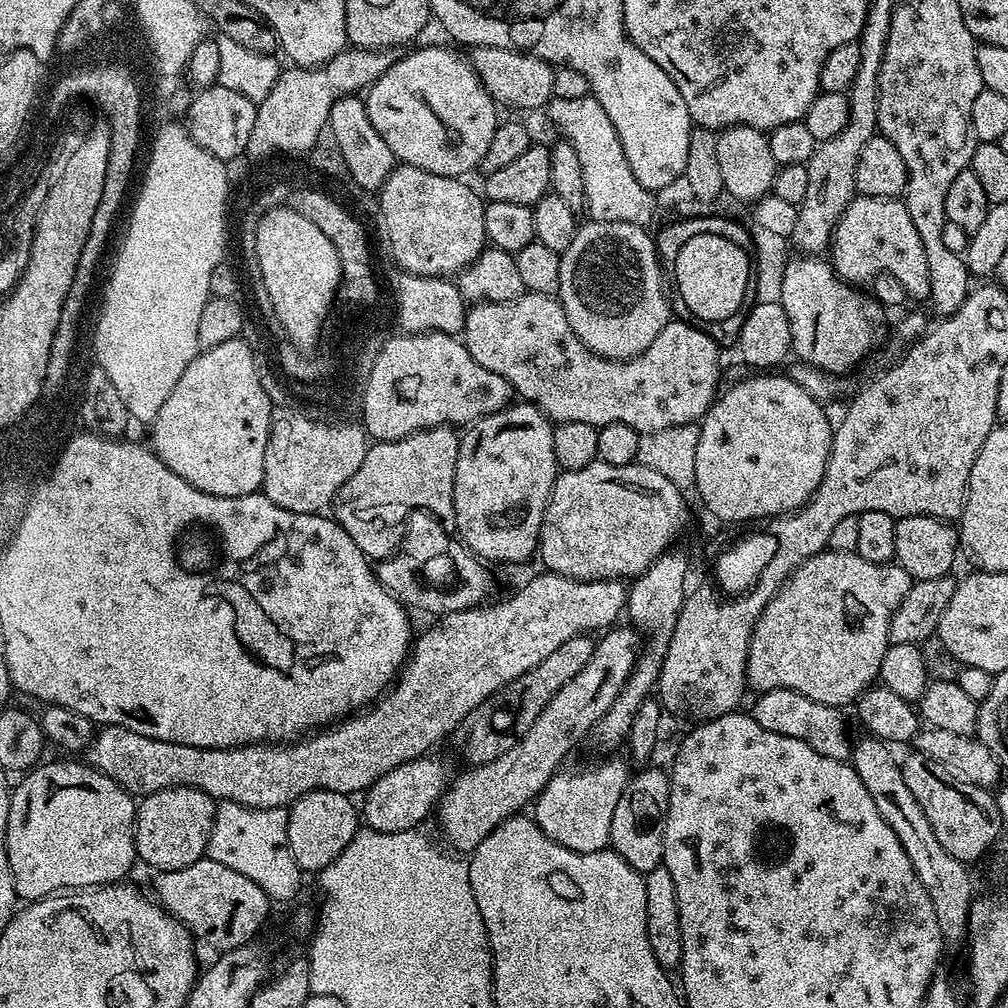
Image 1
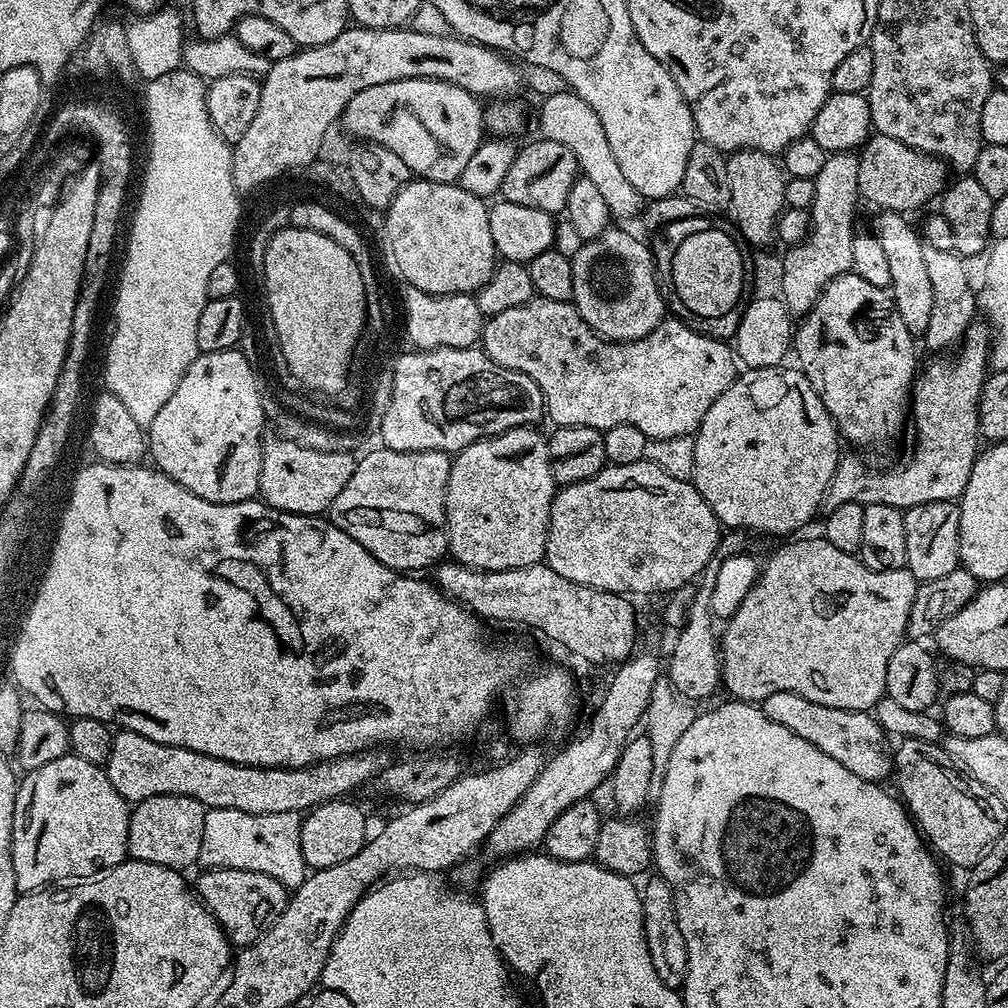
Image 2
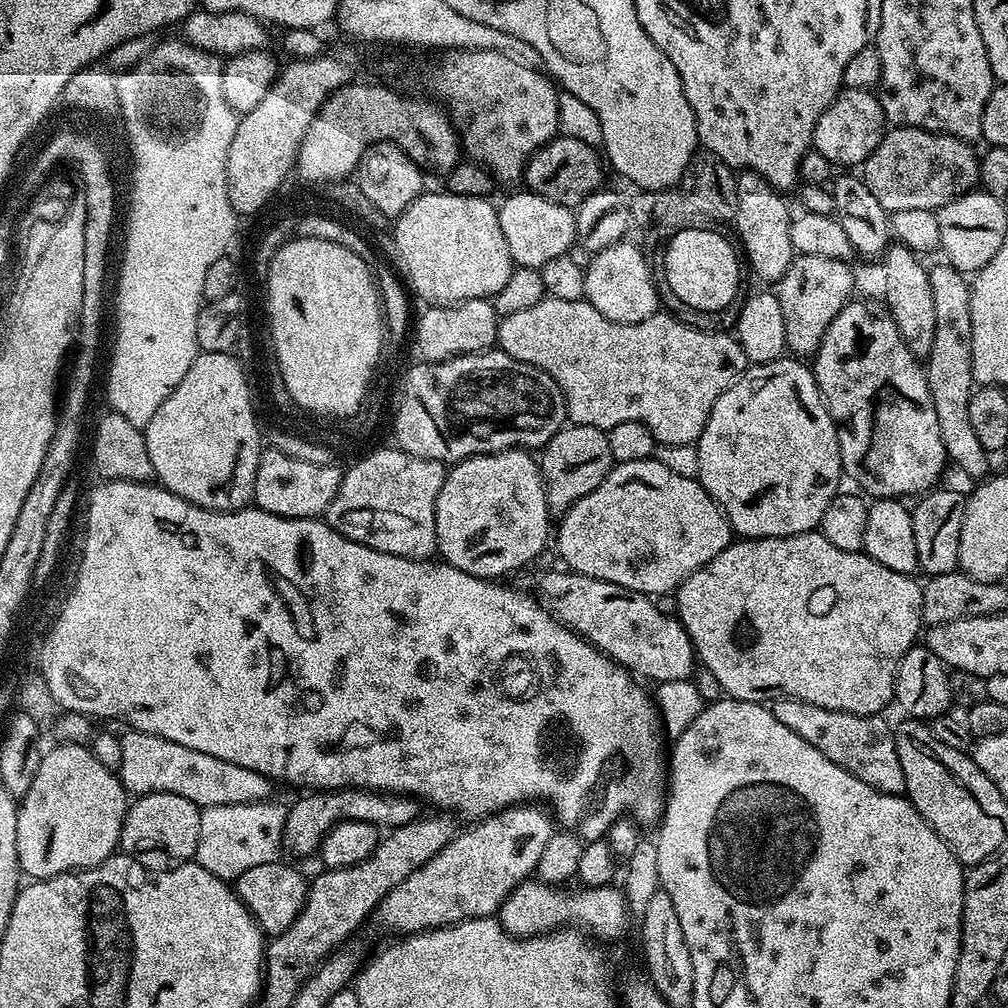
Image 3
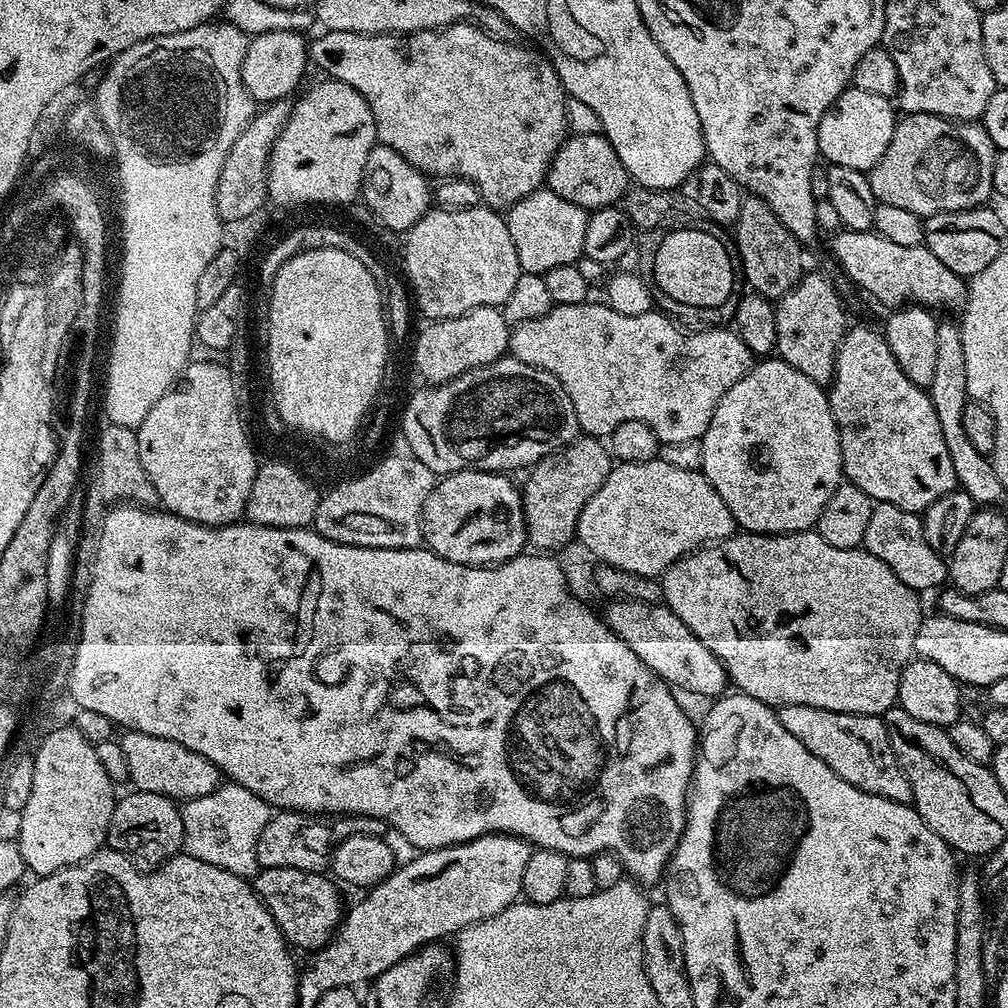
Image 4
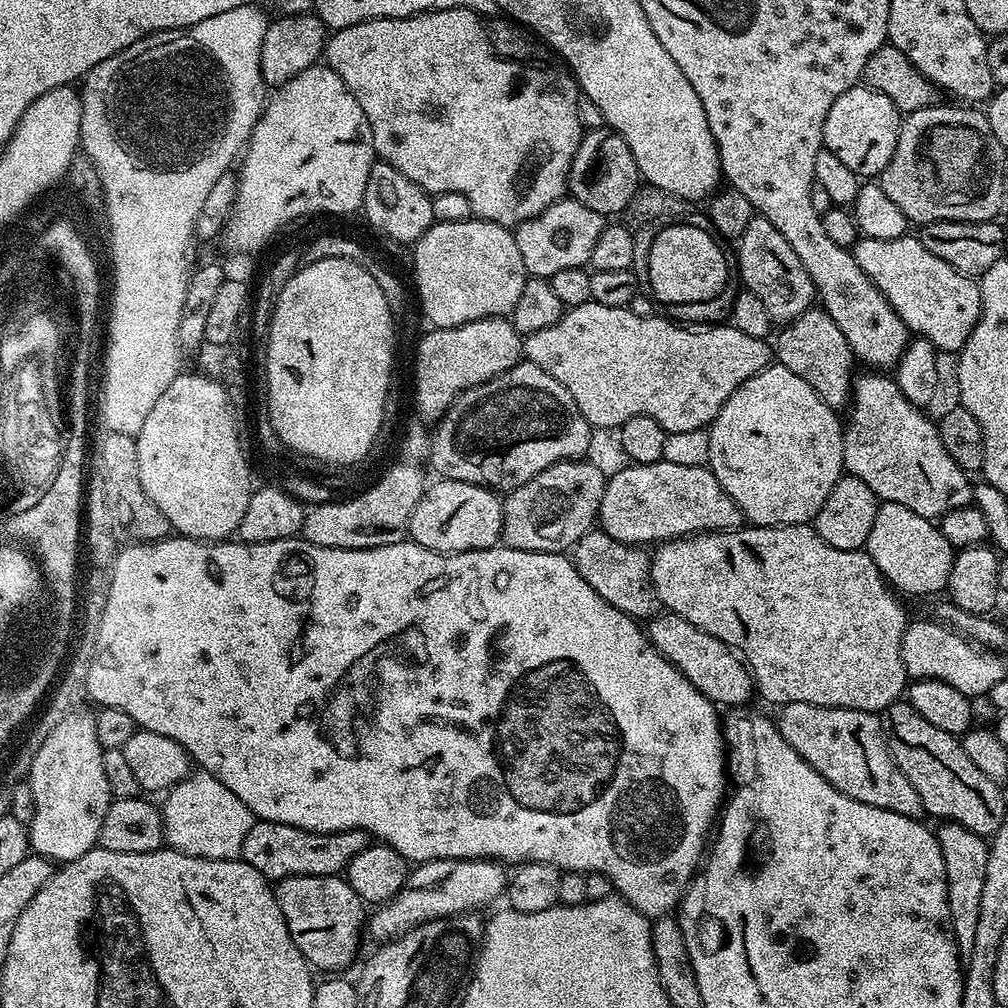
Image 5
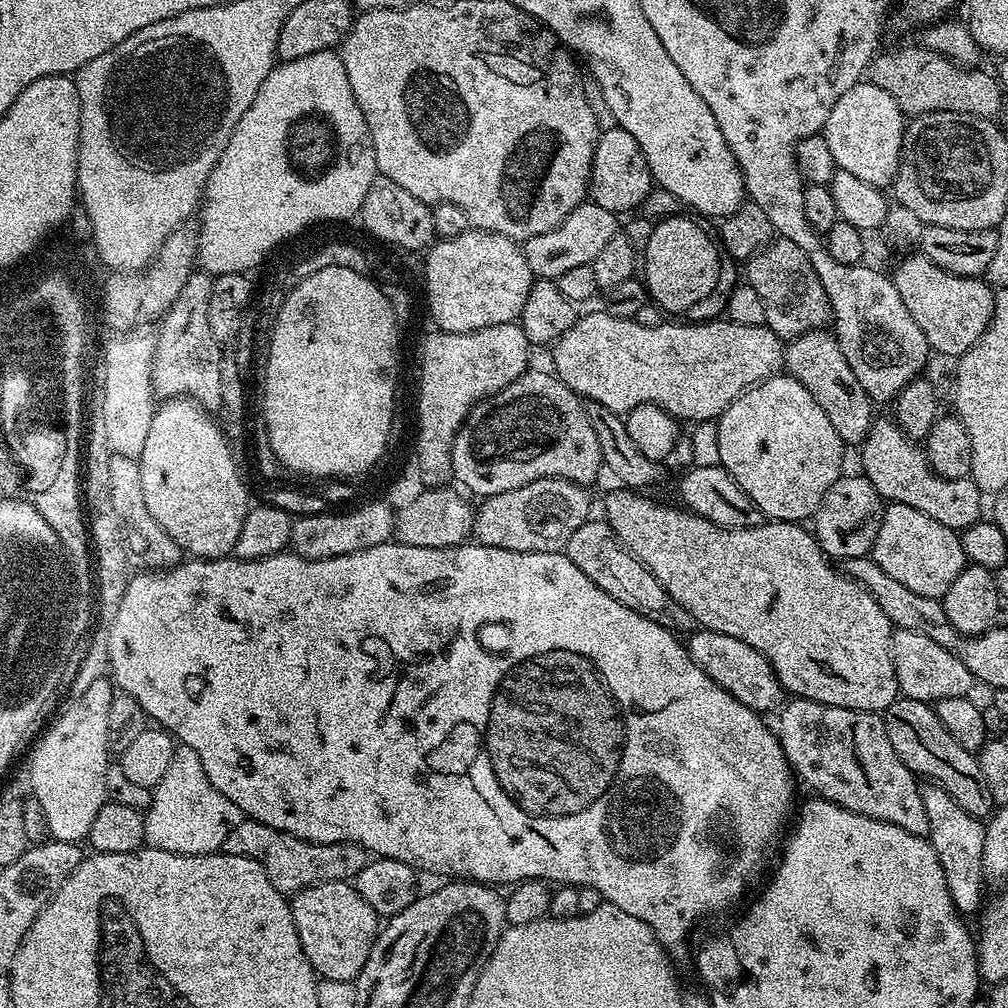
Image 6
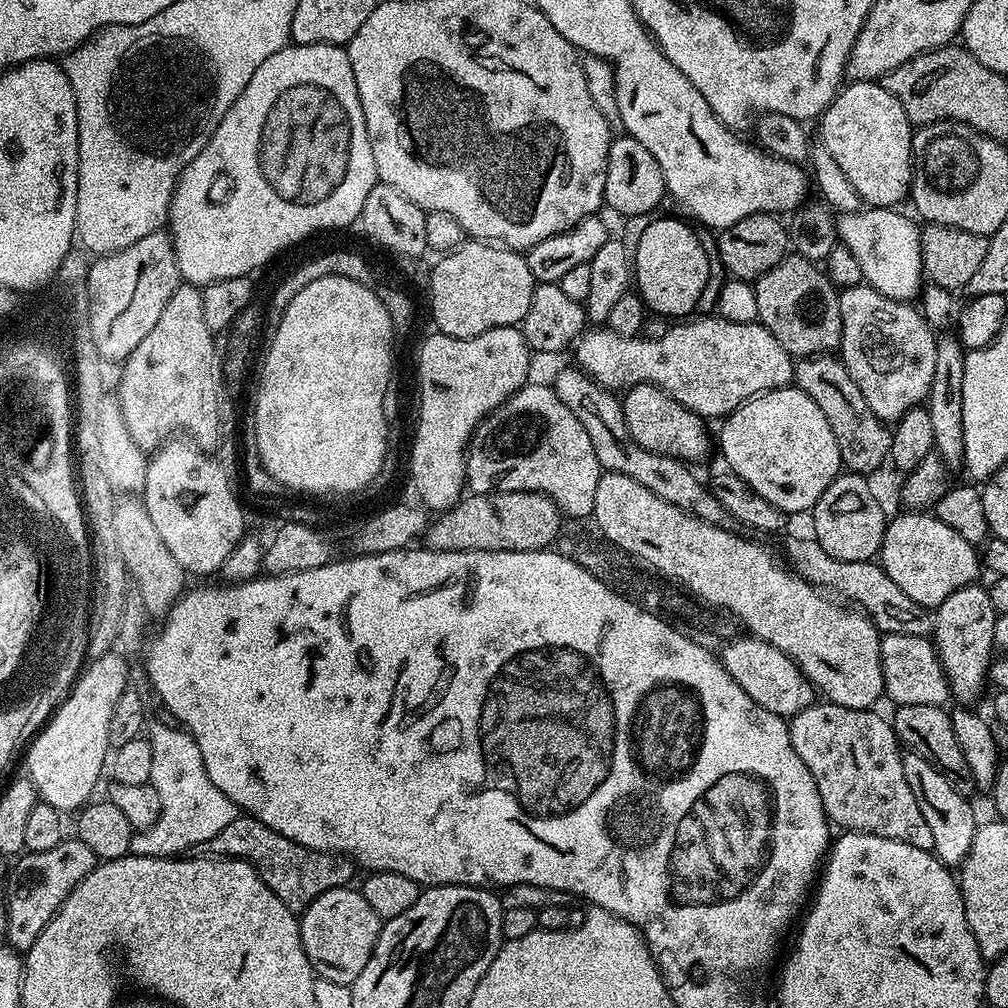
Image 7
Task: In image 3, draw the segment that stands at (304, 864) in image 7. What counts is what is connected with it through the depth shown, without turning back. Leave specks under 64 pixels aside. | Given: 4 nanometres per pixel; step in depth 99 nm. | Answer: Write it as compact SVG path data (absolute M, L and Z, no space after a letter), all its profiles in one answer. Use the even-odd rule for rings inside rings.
M338 788L335 790L312 790L301 800L296 800L288 808L288 817L284 823L283 847L296 856L308 856L319 853L324 835L342 820L370 822L381 830L401 828L410 822L421 819L421 801L415 796L402 796L391 792L378 792L363 788Z

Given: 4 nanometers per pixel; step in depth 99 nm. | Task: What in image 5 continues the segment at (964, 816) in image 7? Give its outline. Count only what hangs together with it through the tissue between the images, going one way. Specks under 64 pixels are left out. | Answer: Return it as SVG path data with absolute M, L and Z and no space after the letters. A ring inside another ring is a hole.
M944 822L939 827L935 829L935 833L938 846L942 850L942 862L946 866L952 933L956 939L956 949L967 954L974 950L974 937L978 931L978 914L982 910L982 886L986 883L990 844L985 837L966 830L961 824Z

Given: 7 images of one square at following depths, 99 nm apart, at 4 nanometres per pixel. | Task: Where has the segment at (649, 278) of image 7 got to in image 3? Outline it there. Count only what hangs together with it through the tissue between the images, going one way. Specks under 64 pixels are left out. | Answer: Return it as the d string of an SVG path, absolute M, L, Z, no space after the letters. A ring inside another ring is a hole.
M685 226L667 237L667 244L668 249L664 252L664 280L675 299L686 302L686 306L694 310L704 308L708 312L730 308L737 303L736 291L740 288L742 260L735 243L732 245L720 232Z

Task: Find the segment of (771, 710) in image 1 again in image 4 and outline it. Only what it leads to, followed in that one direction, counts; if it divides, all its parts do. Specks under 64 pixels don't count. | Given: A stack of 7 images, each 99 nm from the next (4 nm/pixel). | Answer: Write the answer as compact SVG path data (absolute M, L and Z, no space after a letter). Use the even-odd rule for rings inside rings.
M783 706L778 715L782 726L786 726L814 758L822 758L822 762L826 762L838 778L850 782L850 786L858 786L858 790L866 794L878 794L899 804L912 804L912 787L890 746L881 717L846 714L814 706Z

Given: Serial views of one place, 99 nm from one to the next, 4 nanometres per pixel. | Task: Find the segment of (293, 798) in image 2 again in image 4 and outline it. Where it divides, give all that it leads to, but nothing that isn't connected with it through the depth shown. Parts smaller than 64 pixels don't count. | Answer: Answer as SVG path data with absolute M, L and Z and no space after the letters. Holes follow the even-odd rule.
M125 731L123 735L119 737L119 741L122 754L126 754L126 766L130 766L128 778L133 789L162 794L171 800L183 802L202 798L220 787L221 770L214 766L214 762L210 762L210 758L202 758L202 754L186 750L186 746L178 742L170 742L170 738L154 738L154 734L129 731Z

